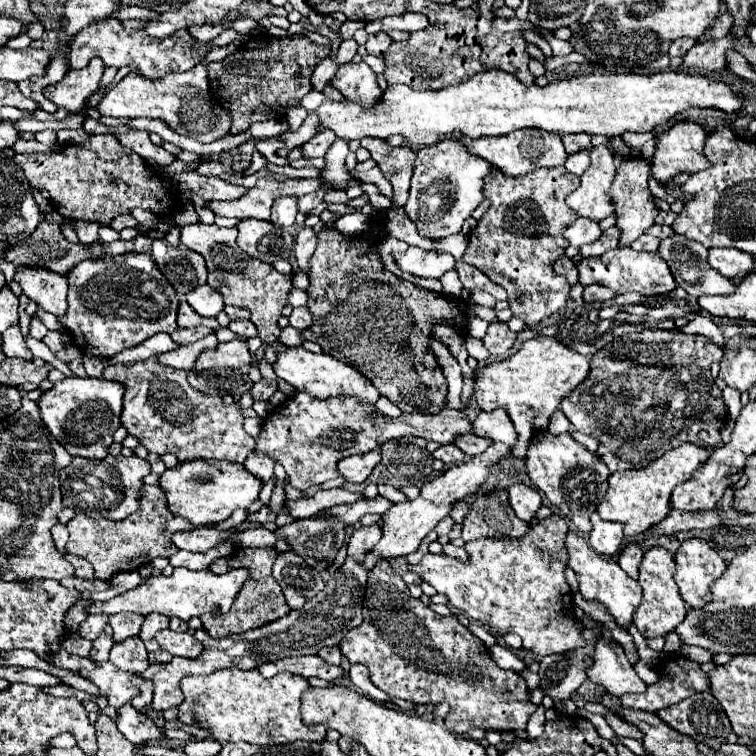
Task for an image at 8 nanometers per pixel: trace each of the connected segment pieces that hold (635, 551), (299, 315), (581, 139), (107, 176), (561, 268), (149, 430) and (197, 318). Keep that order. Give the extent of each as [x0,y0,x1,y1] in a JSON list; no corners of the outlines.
[[618,544,644,580],[288,308,312,330],[562,136,592,154],[14,134,176,226],[554,256,578,286],[102,356,252,464],[178,300,220,330]]

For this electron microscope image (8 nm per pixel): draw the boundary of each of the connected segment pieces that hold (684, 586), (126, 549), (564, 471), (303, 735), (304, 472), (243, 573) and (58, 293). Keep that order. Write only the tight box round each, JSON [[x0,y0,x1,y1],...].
[[674,538,726,610],[66,486,194,580],[526,432,610,534],[178,668,326,746],[254,392,472,490],[86,568,248,620],[14,272,68,316]]

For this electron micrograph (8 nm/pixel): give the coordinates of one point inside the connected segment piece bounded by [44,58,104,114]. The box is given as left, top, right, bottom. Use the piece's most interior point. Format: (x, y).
(71, 94)

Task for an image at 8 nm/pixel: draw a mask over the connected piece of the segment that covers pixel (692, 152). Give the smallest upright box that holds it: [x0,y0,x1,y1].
[652,122,712,202]

